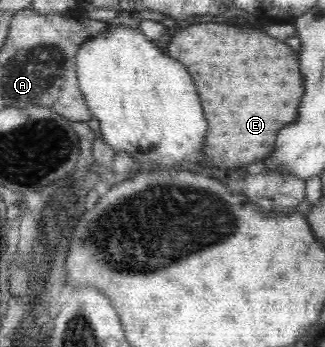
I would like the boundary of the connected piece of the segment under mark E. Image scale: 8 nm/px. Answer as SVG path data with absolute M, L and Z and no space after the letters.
M208 22L176 30L165 52L184 64L196 82L208 122L206 144L202 148L204 162L236 168L274 152L276 134L282 126L296 120L296 108L304 92L298 74L298 54L288 44L264 32L240 32L234 26Z

